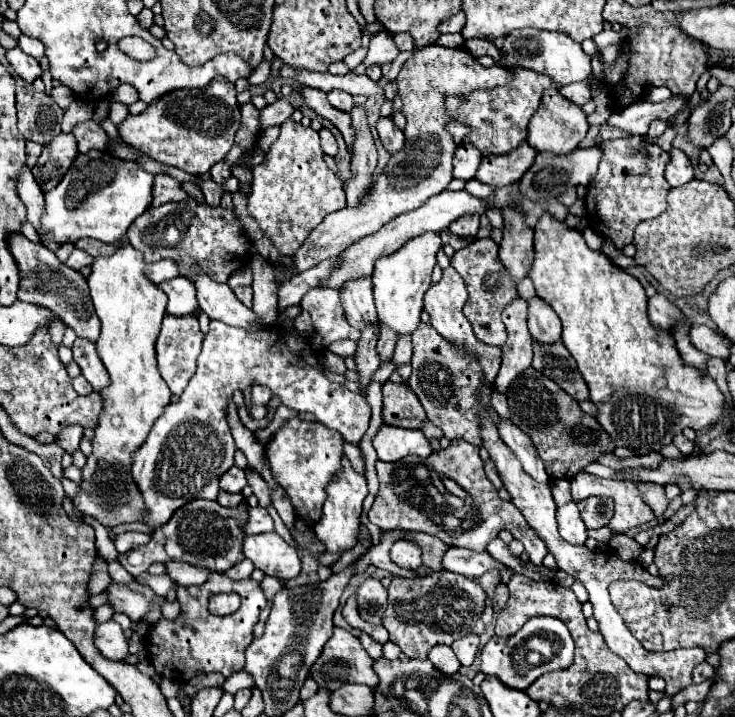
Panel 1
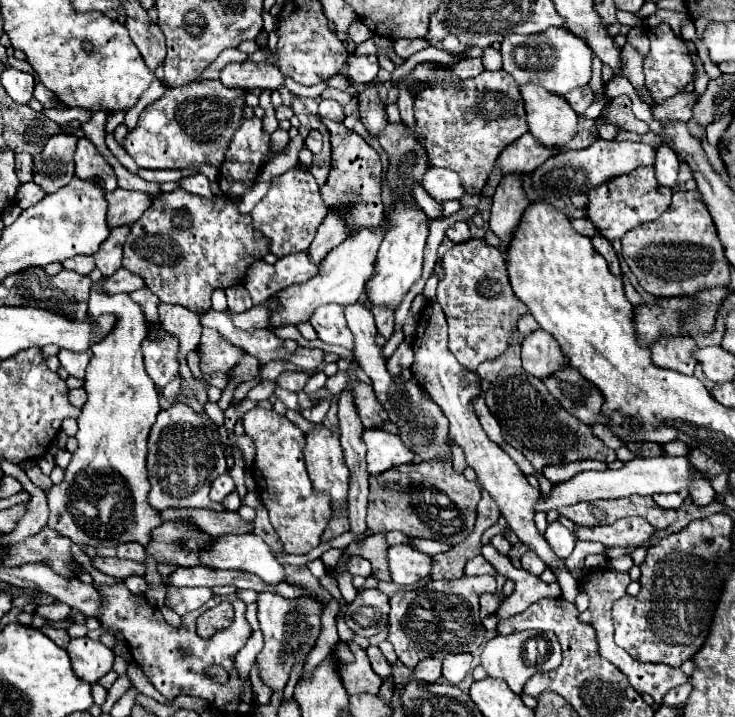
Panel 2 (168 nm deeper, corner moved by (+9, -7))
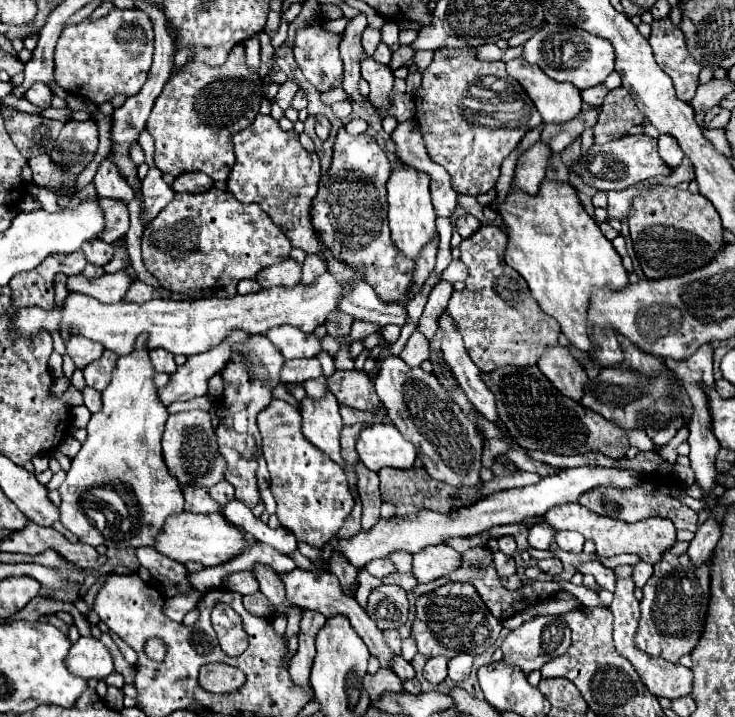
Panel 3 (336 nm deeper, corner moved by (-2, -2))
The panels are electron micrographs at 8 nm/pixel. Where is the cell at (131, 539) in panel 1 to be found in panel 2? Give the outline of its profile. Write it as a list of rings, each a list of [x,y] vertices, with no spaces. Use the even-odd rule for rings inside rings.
[[[120,544],[118,546],[118,558],[142,562],[144,560],[144,548],[142,548],[142,544]]]

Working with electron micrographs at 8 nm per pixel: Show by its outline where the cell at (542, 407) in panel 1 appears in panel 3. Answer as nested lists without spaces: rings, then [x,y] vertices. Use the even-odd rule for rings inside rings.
[[[503,367],[499,371],[483,373],[483,381],[497,397],[497,411],[505,423],[511,439],[525,449],[539,449],[557,455],[577,455],[599,451],[607,457],[619,459],[625,457],[629,441],[625,429],[609,423],[591,409],[585,409],[581,403],[561,395],[551,381],[533,367]]]

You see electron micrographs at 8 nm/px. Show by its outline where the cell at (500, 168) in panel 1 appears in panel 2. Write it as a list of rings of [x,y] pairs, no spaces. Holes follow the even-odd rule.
[[[530,132],[524,134],[520,140],[512,142],[508,148],[504,148],[504,152],[498,158],[498,166],[510,174],[510,172],[524,172],[530,174],[534,172],[544,160],[548,160],[548,156],[556,154],[558,148],[548,148],[544,144],[540,144]]]

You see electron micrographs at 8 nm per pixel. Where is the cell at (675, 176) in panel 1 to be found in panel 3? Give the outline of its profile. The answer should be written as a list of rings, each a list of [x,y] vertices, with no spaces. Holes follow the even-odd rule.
[[[659,135],[659,155],[671,169],[677,169],[683,161],[683,151],[671,135]]]

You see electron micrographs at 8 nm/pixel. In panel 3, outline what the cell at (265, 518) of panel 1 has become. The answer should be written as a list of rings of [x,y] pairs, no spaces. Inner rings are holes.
[[[183,487],[183,495],[187,513],[221,513],[219,503],[215,503],[215,499],[211,499],[211,495],[207,495],[207,489],[203,487]]]

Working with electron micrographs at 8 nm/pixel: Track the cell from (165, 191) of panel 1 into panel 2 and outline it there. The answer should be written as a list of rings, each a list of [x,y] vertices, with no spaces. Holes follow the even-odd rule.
[[[116,188],[116,192],[110,192],[104,198],[108,202],[108,228],[118,228],[128,222],[136,222],[150,206],[150,198],[146,192],[132,192],[124,188]]]

